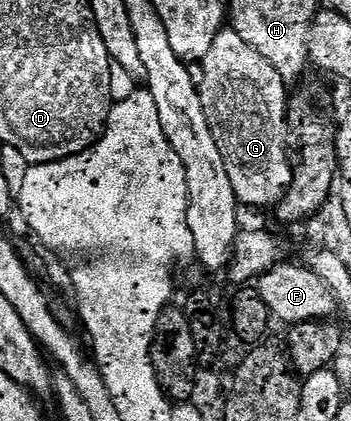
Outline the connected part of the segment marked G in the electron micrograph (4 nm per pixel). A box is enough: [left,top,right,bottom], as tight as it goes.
[198,28,292,207]

